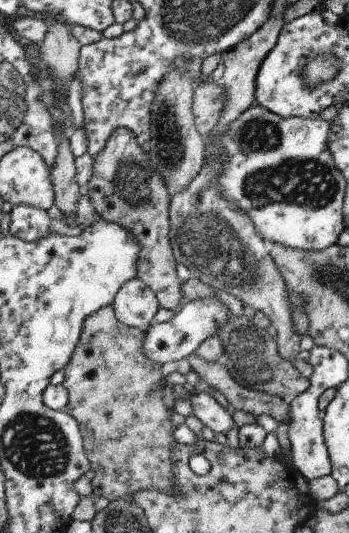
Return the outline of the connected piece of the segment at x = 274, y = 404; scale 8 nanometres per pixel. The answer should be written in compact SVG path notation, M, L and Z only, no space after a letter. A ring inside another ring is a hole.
M194 353L190 354L187 358L190 363L190 371L192 379L200 379L210 388L210 391L215 393L222 402L232 411L242 411L257 417L262 414L272 417L276 423L284 423L288 425L288 402L280 397L271 396L270 394L254 391L252 389L240 387L234 379L230 377L228 371L218 361L214 363L206 363L197 357Z

